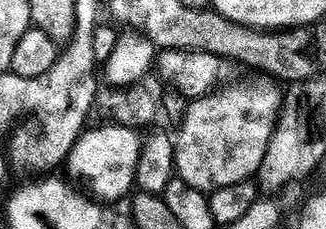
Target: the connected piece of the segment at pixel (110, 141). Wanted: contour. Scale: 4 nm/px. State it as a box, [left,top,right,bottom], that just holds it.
[66,123,142,203]

